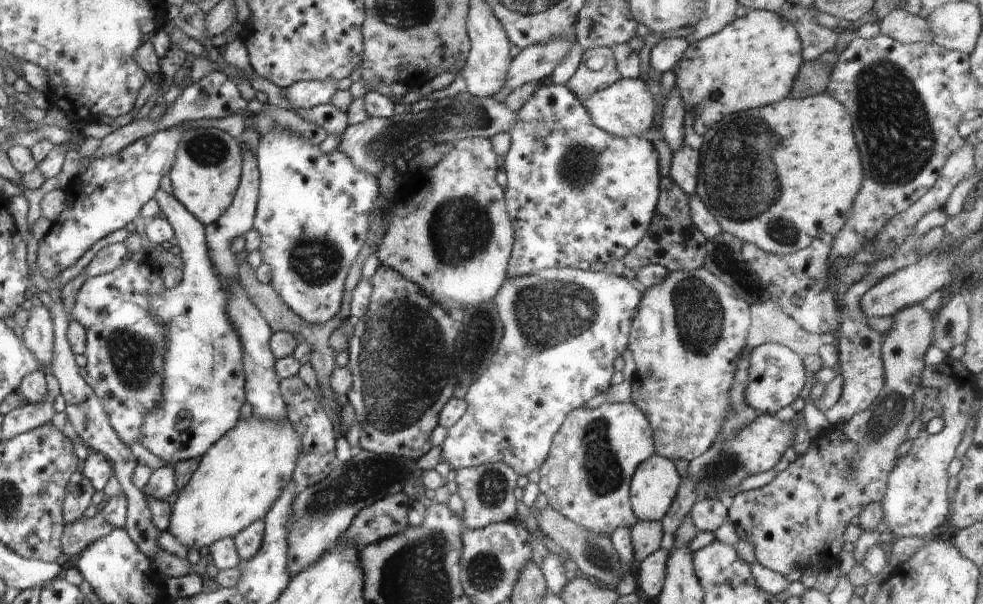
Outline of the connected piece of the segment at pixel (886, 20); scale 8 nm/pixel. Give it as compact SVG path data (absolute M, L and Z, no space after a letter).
M906 10L889 12L879 23L880 35L904 43L930 43L930 26L920 14L913 15Z

